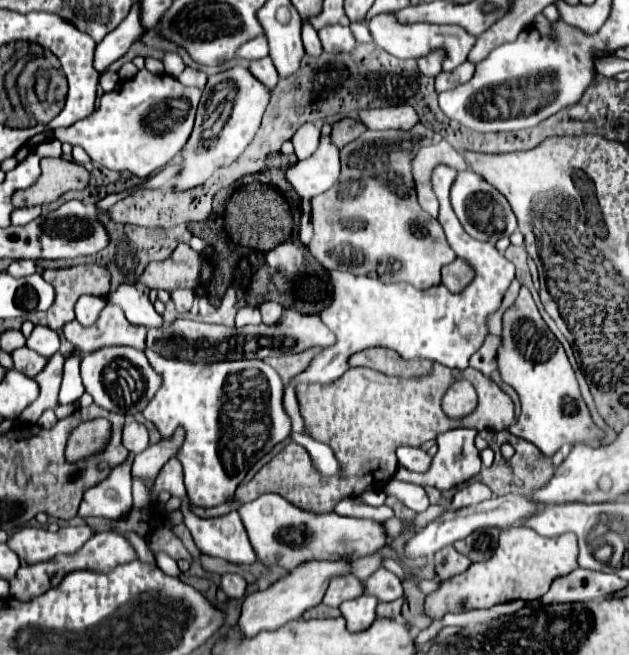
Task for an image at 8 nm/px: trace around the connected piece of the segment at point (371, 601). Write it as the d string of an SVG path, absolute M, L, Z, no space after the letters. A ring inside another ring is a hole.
M363 593L357 599L345 601L341 605L341 613L347 619L347 629L357 633L361 629L369 629L369 625L375 621L375 607L377 607L379 599L373 595Z

